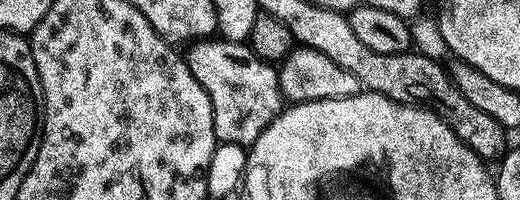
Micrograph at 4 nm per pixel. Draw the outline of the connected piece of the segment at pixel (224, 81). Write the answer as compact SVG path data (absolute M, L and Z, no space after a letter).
M204 37L193 42L191 46L193 47L189 49L188 55L186 51L186 62L190 73L194 73L198 85L202 85L202 89L210 97L214 133L217 140L220 143L250 145L272 124L273 119L282 110L280 77L277 68L267 63L265 59L258 58L252 52L251 47L243 43L230 43L216 37Z

